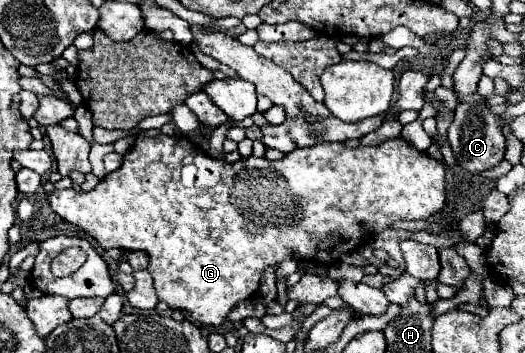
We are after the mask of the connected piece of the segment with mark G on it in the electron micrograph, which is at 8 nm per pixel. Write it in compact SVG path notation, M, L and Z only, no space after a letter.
M157 134L155 138L139 136L135 140L133 148L123 158L125 158L123 166L119 170L115 170L113 174L105 176L95 190L91 190L91 192L75 192L73 188L55 190L53 194L47 196L49 206L57 216L61 216L61 220L83 228L93 240L99 242L101 248L119 248L119 250L123 248L127 252L129 250L147 252L149 254L149 272L155 280L157 298L173 310L189 312L193 316L193 320L199 322L201 326L221 326L225 322L225 316L231 312L231 308L237 302L251 298L257 292L259 280L263 278L263 272L267 266L279 264L285 258L333 264L335 260L341 258L343 252L361 248L373 232L385 230L385 228L389 228L389 224L393 224L397 220L427 220L431 214L439 212L445 204L445 168L443 168L443 164L429 158L425 152L419 152L409 142L405 142L401 136L387 140L383 144L377 144L377 146L357 146L357 148L347 148L345 144L339 144L339 142L335 142L335 144L323 142L323 144L311 146L311 148L293 150L283 160L267 160L267 158L251 156L247 160L229 164L225 160L215 160L215 158L205 156L205 152L195 148L187 136Z

